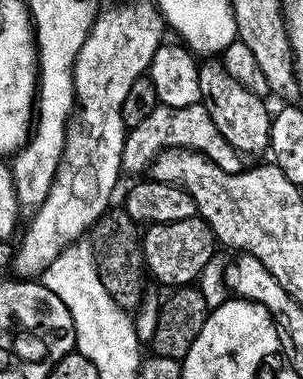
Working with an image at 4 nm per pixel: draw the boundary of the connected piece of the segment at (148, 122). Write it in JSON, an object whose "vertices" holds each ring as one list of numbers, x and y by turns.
{"vertices":[[155,107,136,126,127,130,122,146,122,169,125,174,136,173,139,169,144,170,155,158,156,154,163,149,181,147,195,149,205,155,217,155,226,149,224,136,218,131,218,127,212,121,212,115,204,107]]}

